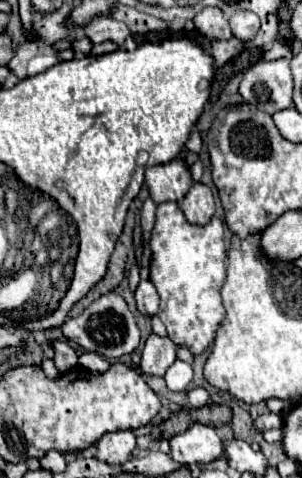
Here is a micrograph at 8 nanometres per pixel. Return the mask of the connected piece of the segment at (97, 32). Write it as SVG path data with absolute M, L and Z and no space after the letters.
M97 16L84 28L85 35L91 39L91 43L105 43L113 41L117 45L123 45L125 39L131 35L129 27L121 21L110 16Z

